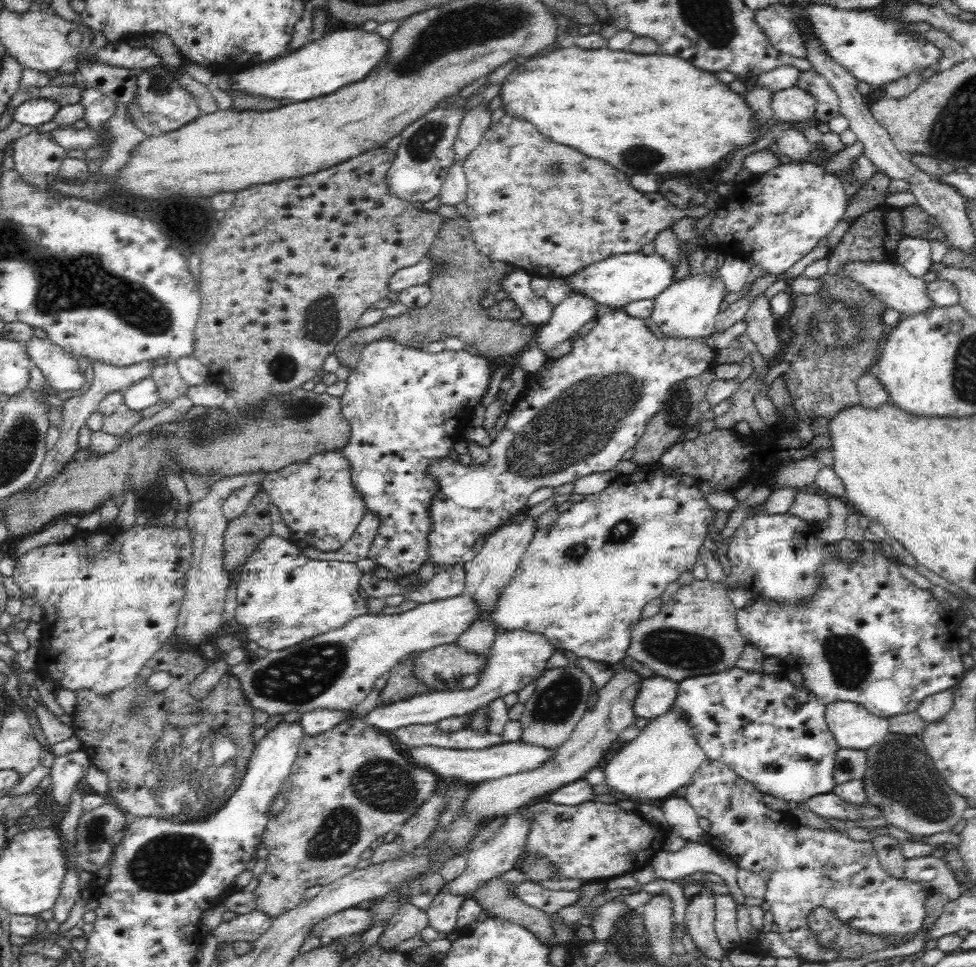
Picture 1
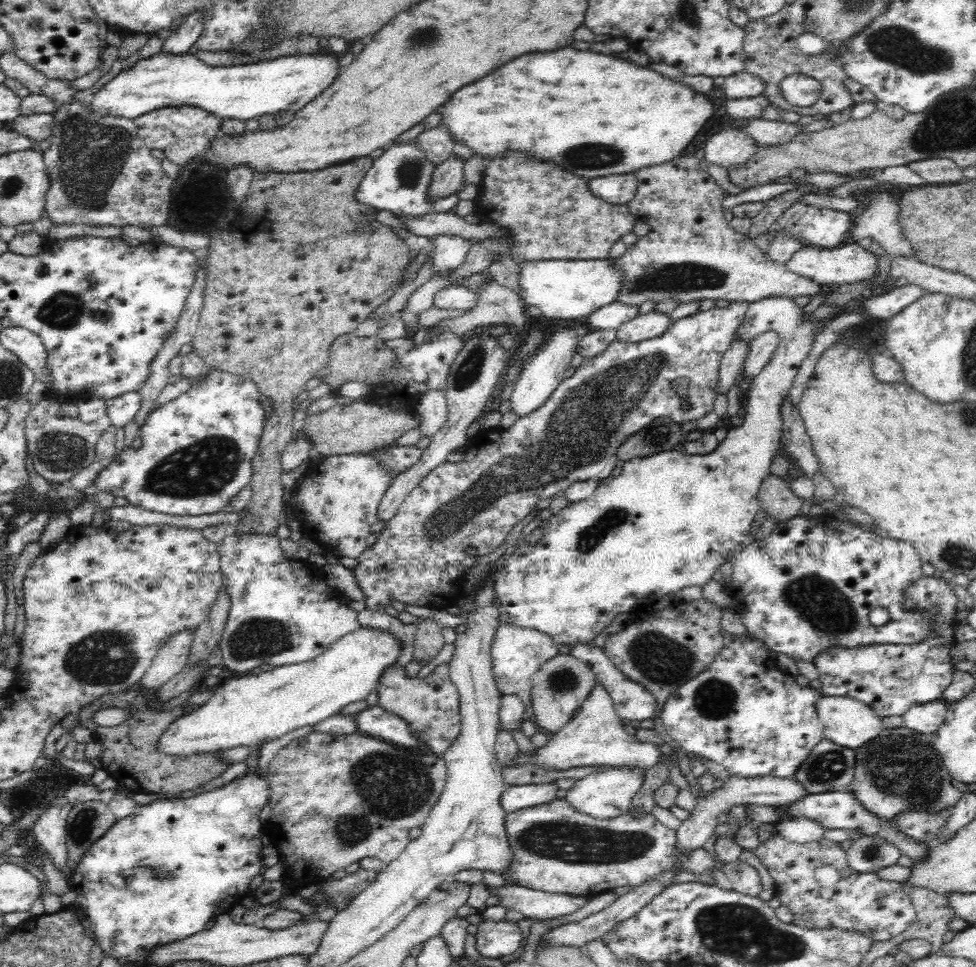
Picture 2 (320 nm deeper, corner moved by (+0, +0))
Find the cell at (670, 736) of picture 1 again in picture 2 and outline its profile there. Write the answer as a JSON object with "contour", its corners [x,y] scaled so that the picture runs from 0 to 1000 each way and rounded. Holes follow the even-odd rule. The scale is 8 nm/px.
{"contour":[[[630,793],[614,799],[609,799],[591,807],[577,825],[592,841],[611,846],[625,848],[643,841],[648,826],[656,817],[659,810],[659,799],[663,796],[650,793]]]}

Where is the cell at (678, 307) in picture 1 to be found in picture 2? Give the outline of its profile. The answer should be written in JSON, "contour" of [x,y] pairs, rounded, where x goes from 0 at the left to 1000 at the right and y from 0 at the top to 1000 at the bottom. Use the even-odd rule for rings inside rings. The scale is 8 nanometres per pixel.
{"contour":[[[666,323],[660,327],[653,326],[649,331],[643,331],[631,342],[630,351],[637,355],[654,355],[676,347],[689,335],[684,326]]]}

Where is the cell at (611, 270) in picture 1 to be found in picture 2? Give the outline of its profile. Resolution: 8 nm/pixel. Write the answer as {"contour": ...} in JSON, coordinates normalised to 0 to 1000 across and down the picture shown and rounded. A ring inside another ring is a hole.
{"contour":[[[623,268],[617,269],[546,269],[531,272],[531,306],[537,315],[549,316],[561,331],[588,331],[602,328],[607,323],[631,308],[635,298],[635,279],[629,278]]]}

